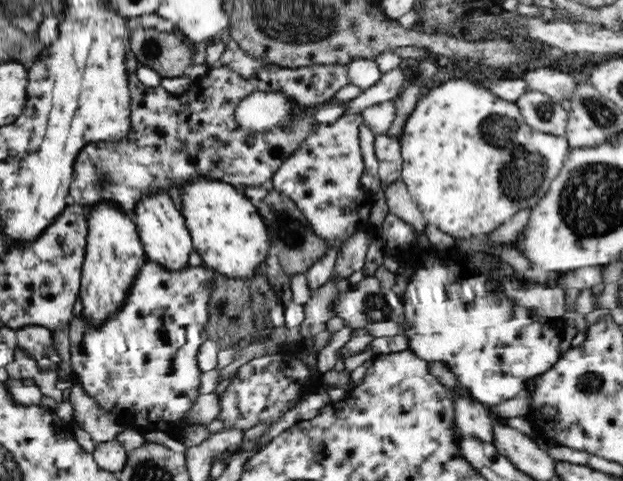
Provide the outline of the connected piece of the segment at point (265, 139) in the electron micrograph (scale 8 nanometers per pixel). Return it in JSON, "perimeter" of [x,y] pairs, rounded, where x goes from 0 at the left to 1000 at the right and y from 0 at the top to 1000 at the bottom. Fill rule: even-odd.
{"perimeter":[[[445,133],[419,137],[411,154],[393,162],[366,139],[345,137],[327,162],[308,170],[302,187],[287,198],[268,193],[257,177],[252,181],[231,179],[217,152],[205,154],[207,185],[210,187],[210,256],[212,277],[204,295],[152,295],[130,310],[117,351],[117,374],[112,380],[112,418],[133,426],[136,435],[149,430],[162,418],[181,418],[191,432],[207,445],[215,462],[217,424],[225,410],[249,397],[271,397],[274,385],[291,389],[292,380],[316,368],[335,368],[369,380],[388,397],[390,385],[432,385],[446,349],[454,343],[467,318],[490,293],[499,270],[509,264],[501,247],[504,222],[533,204],[541,189],[563,177],[560,137],[557,133],[499,133],[474,143]],[[409,187],[451,187],[464,204],[477,208],[483,231],[477,235],[472,260],[465,272],[438,270],[432,279],[401,279],[374,252],[374,233],[380,212]]]}

